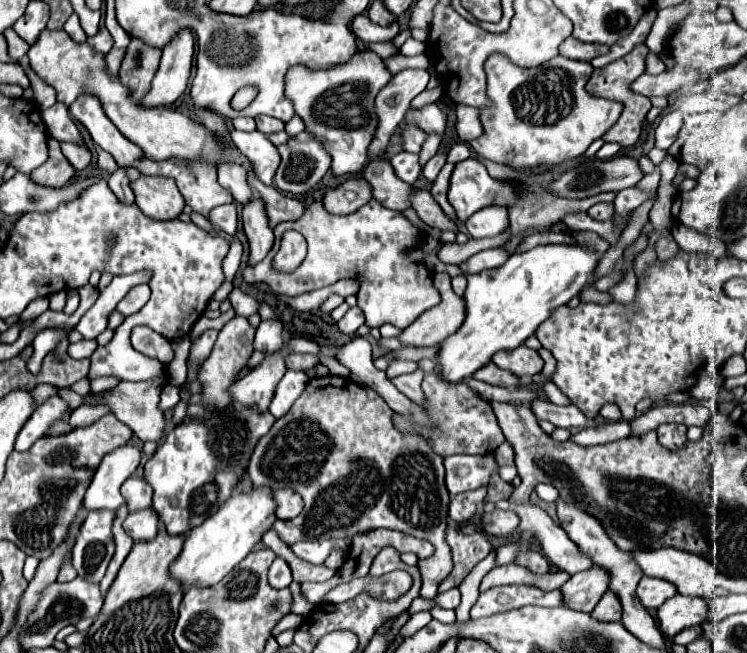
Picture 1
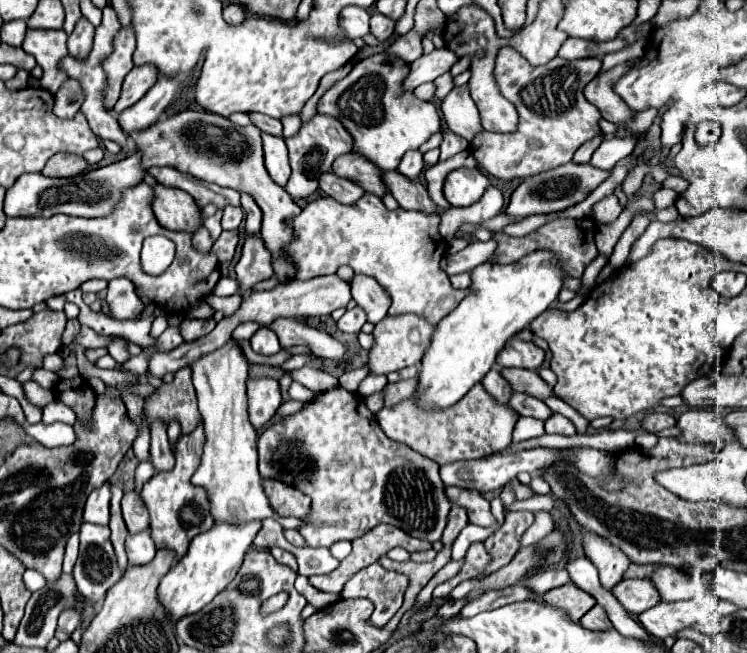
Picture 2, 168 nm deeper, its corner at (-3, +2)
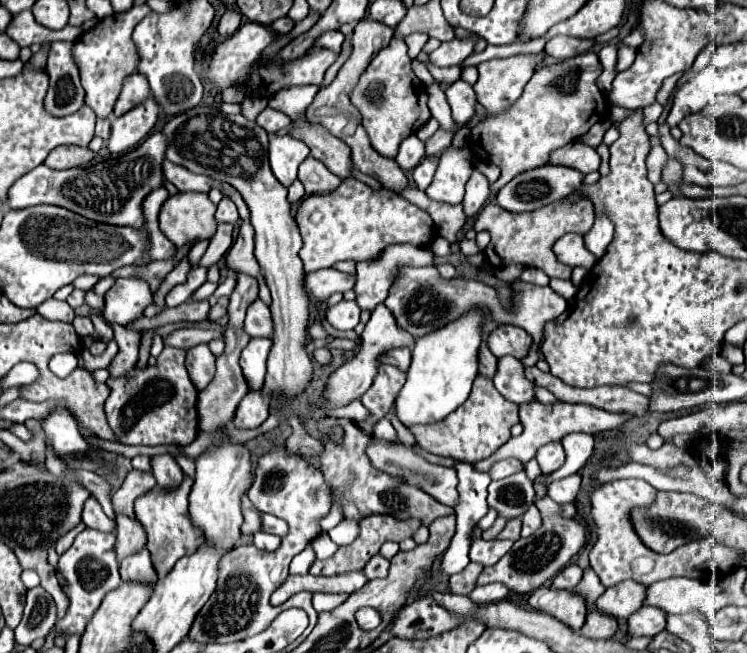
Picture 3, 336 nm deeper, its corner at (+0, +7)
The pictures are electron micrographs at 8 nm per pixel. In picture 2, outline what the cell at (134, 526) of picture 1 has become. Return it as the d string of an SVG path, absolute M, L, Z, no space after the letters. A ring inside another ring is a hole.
M150 531L130 535L126 539L126 553L128 553L128 565L146 565L146 563L150 563L156 555L154 541L150 539Z

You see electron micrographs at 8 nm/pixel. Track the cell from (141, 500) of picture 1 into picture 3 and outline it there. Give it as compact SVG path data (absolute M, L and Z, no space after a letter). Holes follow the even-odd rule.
M115 514L115 522L117 522L117 542L115 542L117 558L135 554L145 546L147 534L141 522L137 522L135 518L127 518L125 514Z

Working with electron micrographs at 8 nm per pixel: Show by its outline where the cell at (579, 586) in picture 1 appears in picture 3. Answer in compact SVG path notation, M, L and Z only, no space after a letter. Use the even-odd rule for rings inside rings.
M541 586L529 596L529 606L541 612L561 618L573 630L579 630L585 622L585 600L581 594L571 590L555 590L551 586Z

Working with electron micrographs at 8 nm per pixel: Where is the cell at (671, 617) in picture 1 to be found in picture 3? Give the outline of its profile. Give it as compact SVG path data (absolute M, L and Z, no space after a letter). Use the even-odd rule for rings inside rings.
M641 606L635 614L629 616L629 636L657 636L665 630L667 612L655 606Z

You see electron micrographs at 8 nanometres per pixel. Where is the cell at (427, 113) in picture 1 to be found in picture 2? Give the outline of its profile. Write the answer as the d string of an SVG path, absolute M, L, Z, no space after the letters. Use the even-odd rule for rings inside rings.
M386 53L372 55L358 61L348 77L338 81L318 103L318 113L340 119L354 137L354 151L364 155L380 171L396 169L406 151L418 149L432 133L442 129L442 117L434 103L422 101L414 91L402 89L408 71L410 65L400 57Z

